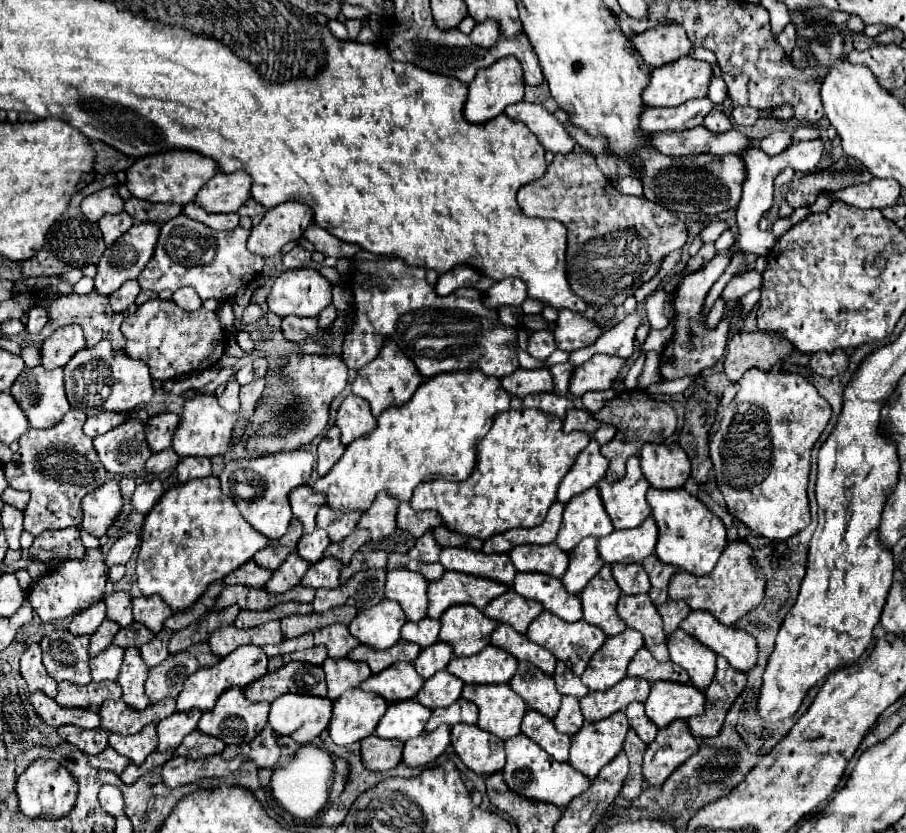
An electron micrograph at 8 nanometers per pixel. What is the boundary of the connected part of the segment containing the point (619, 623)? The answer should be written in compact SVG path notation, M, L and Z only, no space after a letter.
M604 565L580 595L584 621L598 625L606 635L622 633L626 629L626 623L616 613L618 597L620 597L618 583L610 573L610 565Z

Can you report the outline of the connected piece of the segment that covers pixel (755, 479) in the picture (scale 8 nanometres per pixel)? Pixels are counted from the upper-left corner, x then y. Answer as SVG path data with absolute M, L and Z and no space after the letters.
M750 369L750 371L744 373L744 377L738 383L732 383L730 387L724 389L720 405L718 405L716 421L710 429L710 459L714 463L716 483L718 483L718 489L722 491L722 495L724 495L726 507L738 521L742 521L754 533L760 533L762 537L766 537L770 541L786 541L810 523L810 507L808 507L808 497L806 497L806 485L808 485L808 475L810 475L810 453L812 453L814 443L818 441L818 437L826 429L826 425L830 421L830 415L832 415L830 403L824 397L818 395L814 385L806 377L802 377L798 373L772 373L772 371L764 373L764 371L758 371L758 369Z

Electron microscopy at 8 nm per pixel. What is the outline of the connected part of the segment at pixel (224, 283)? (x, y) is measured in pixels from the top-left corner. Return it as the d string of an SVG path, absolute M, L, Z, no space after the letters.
M178 215L162 225L158 245L150 265L138 277L138 283L144 291L160 293L164 289L176 291L180 287L194 287L198 297L226 301L244 285L248 285L256 275L260 275L264 267L264 259L250 253L246 247L250 229L236 227L232 231L214 231L204 223L188 219L186 215Z

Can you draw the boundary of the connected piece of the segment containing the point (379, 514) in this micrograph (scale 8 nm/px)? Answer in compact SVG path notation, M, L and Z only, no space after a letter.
M378 493L374 499L374 505L362 513L358 527L370 529L372 531L372 541L380 541L382 537L390 535L396 529L396 511L398 511L398 501L394 497L386 497L386 493Z

